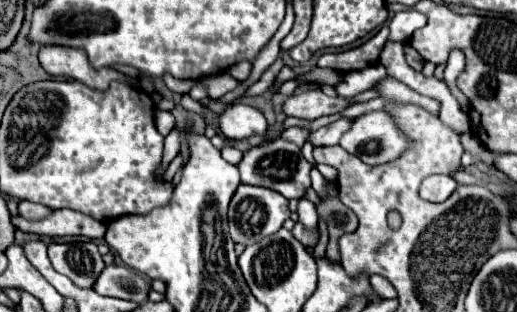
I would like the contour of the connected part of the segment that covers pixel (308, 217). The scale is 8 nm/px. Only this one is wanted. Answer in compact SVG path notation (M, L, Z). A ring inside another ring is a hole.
M302 198L300 204L298 204L298 222L306 228L306 230L316 230L318 226L318 212L316 212L316 206Z

